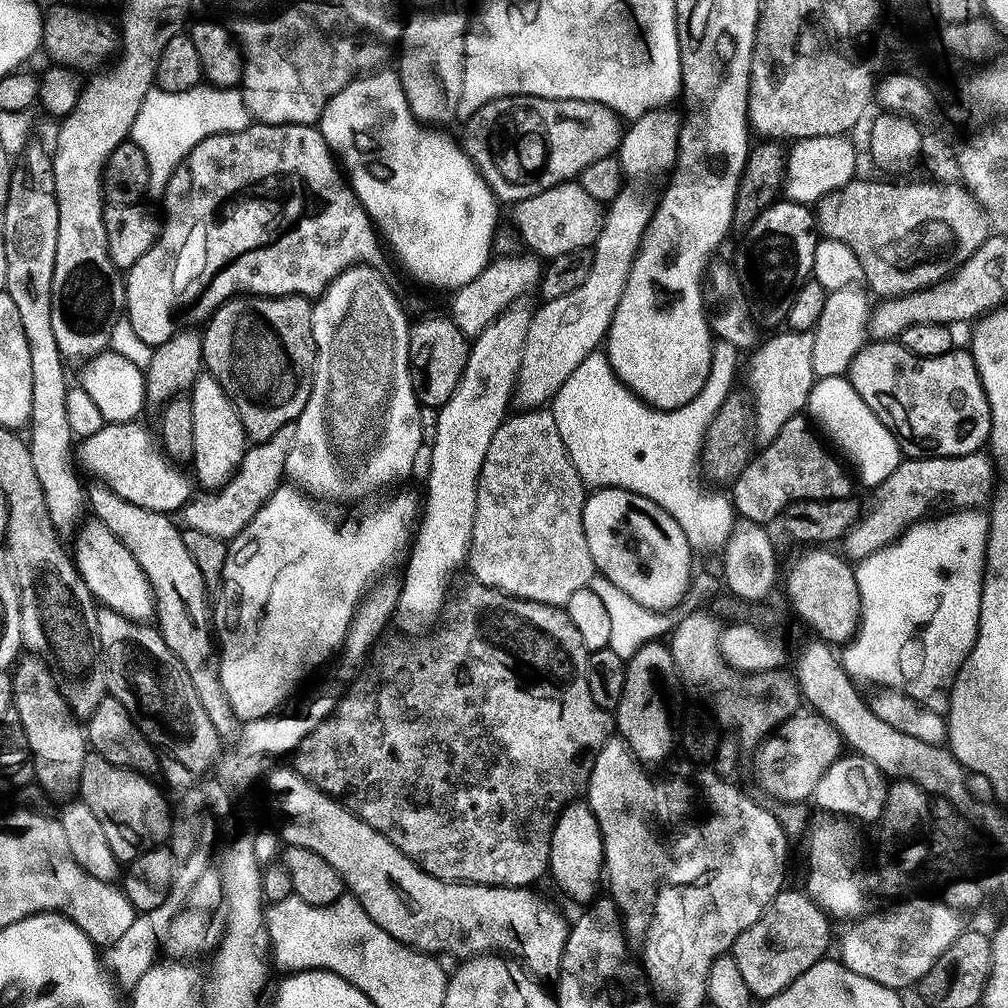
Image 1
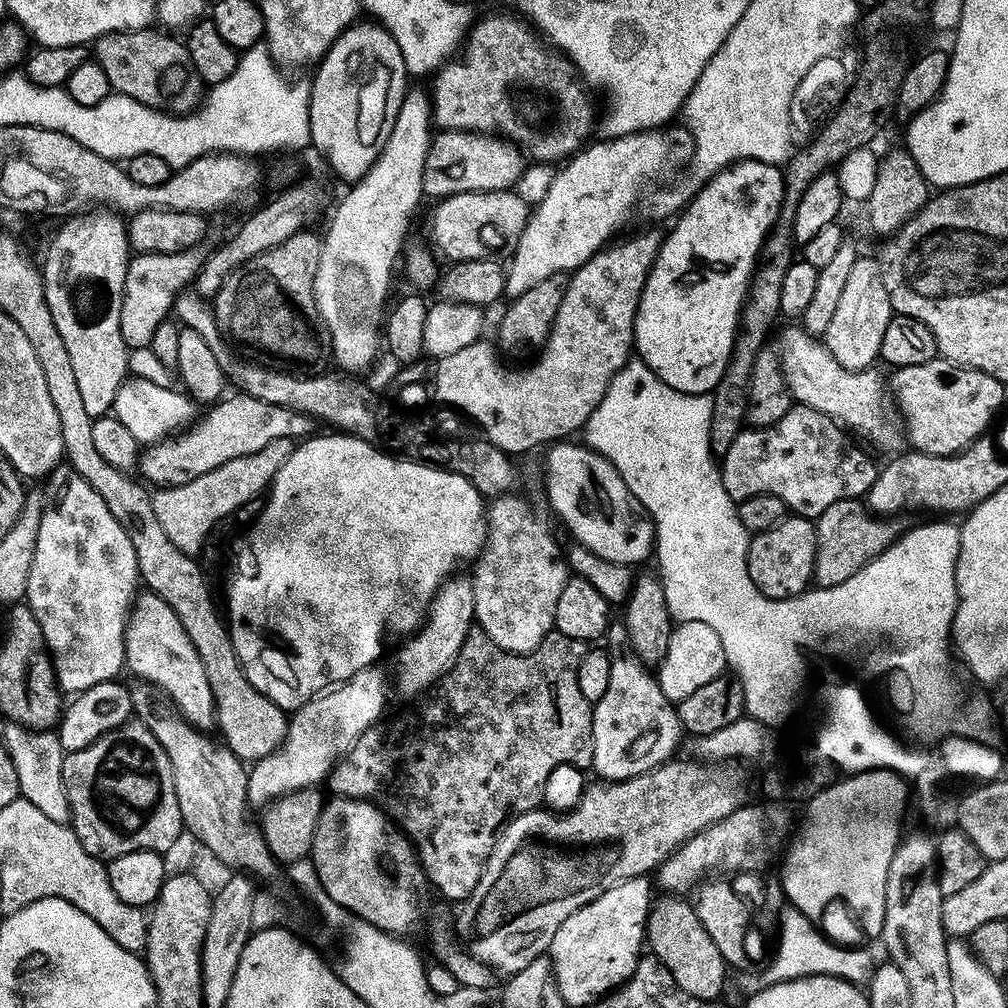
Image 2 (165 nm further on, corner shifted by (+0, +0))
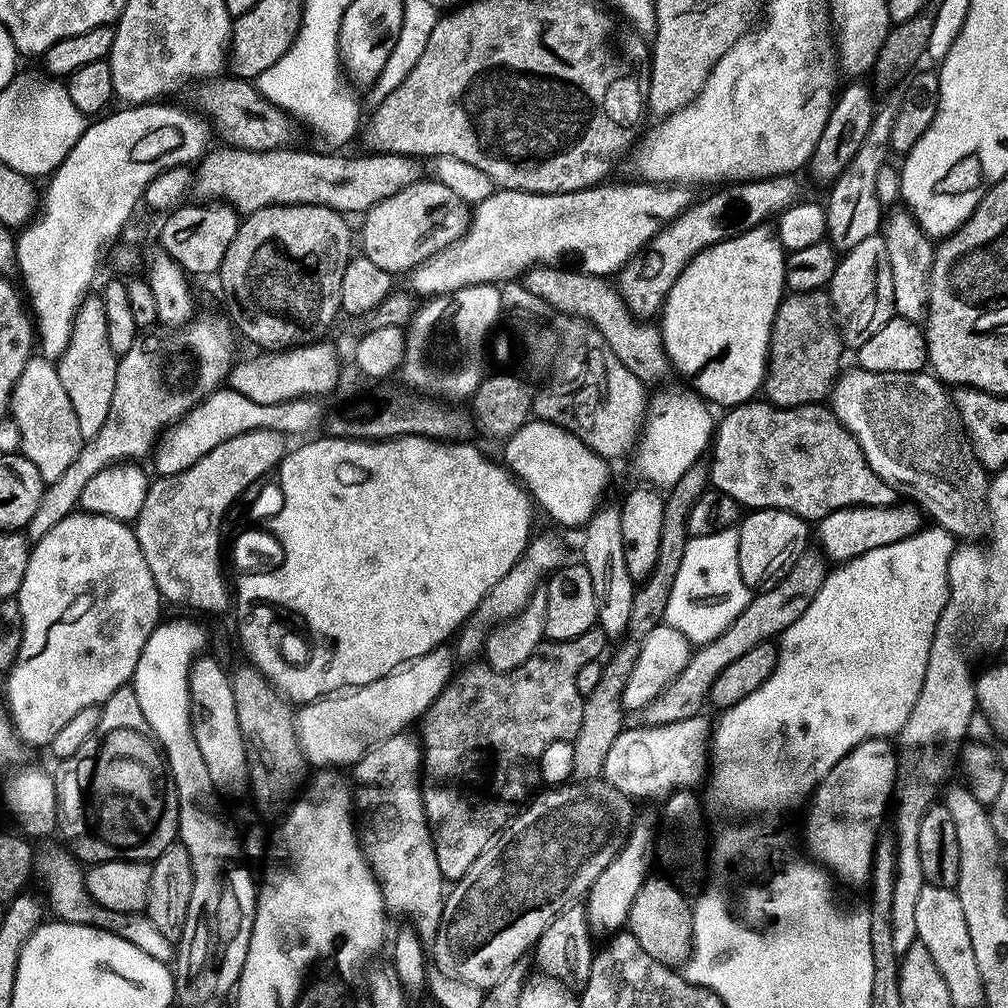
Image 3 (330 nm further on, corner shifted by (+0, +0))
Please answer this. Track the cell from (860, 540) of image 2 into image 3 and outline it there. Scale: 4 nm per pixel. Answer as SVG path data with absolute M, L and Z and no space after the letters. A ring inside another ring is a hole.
M805 550L801 553L792 569L773 588L757 591L749 599L746 610L742 610L742 614L738 614L738 618L734 618L734 622L718 638L693 651L678 678L642 710L643 721L650 726L664 725L701 713L703 706L707 705L711 686L718 674L722 674L722 670L726 670L734 658L742 658L746 650L754 650L754 646L775 641L780 633L794 626L794 622L802 618L806 606L814 602L814 594L818 594L829 571L829 565L819 551Z

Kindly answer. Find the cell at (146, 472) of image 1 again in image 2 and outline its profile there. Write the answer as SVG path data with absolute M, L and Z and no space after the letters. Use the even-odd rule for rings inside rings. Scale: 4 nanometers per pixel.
M241 392L232 395L234 396L229 395L211 405L207 409L208 414L200 422L195 421L182 433L149 445L138 461L138 470L143 474L141 477L145 481L150 480L153 483L151 485L157 487L185 485L186 482L192 482L234 458L246 457L247 454L262 450L267 443L274 442L277 438L290 437L298 440L313 431L312 418L301 412L274 406L273 403L262 402L261 399Z

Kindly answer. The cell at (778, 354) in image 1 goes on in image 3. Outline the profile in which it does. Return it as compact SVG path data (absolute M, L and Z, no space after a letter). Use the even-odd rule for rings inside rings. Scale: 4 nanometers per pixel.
M881 103L876 110L876 117L872 119L870 130L854 158L850 158L850 166L842 170L835 184L831 185L832 192L826 199L826 239L834 245L837 253L845 254L854 249L858 242L865 241L871 235L879 233L882 228L882 206L878 202L878 193L874 185L878 179L878 170L889 159L891 142L891 128L894 126L897 105Z

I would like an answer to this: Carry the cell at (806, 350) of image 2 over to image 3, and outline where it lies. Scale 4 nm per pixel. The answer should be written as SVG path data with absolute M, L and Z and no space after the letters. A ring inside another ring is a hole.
M852 366L849 372L848 369L841 371L836 378L836 383L832 385L830 407L835 416L842 422L842 426L846 426L846 430L850 430L850 434L858 442L866 462L870 462L870 470L874 470L874 474L878 474L878 478L882 478L893 488L897 490L905 488L908 491L907 499L915 504L927 519L929 516L932 519L929 521L935 527L945 528L954 538L980 538L976 536L982 535L981 537L983 537L985 535L990 476L974 454L972 442L968 439L968 431L964 429L964 423L960 421L960 415L949 389L935 375L929 374L927 371L911 372L910 374L878 374L870 370L862 370L859 366Z

